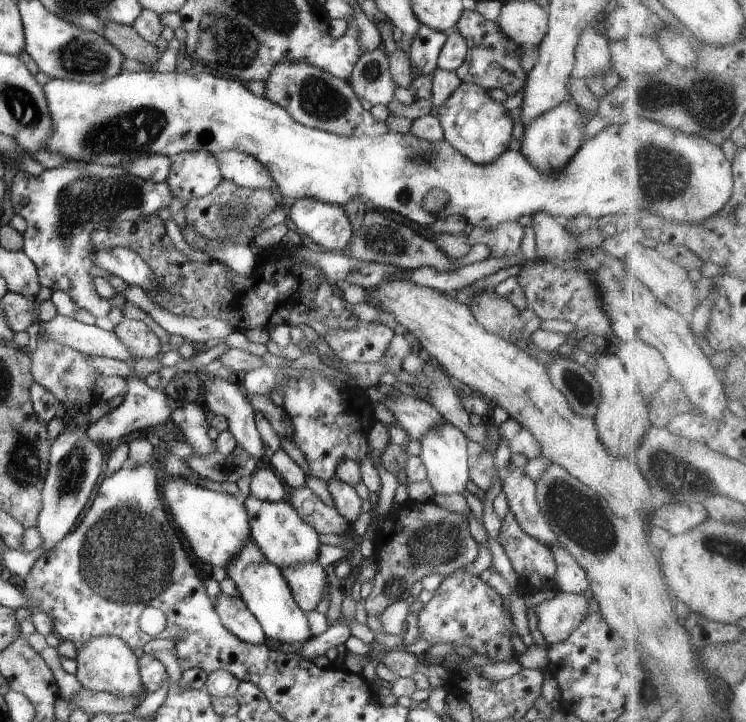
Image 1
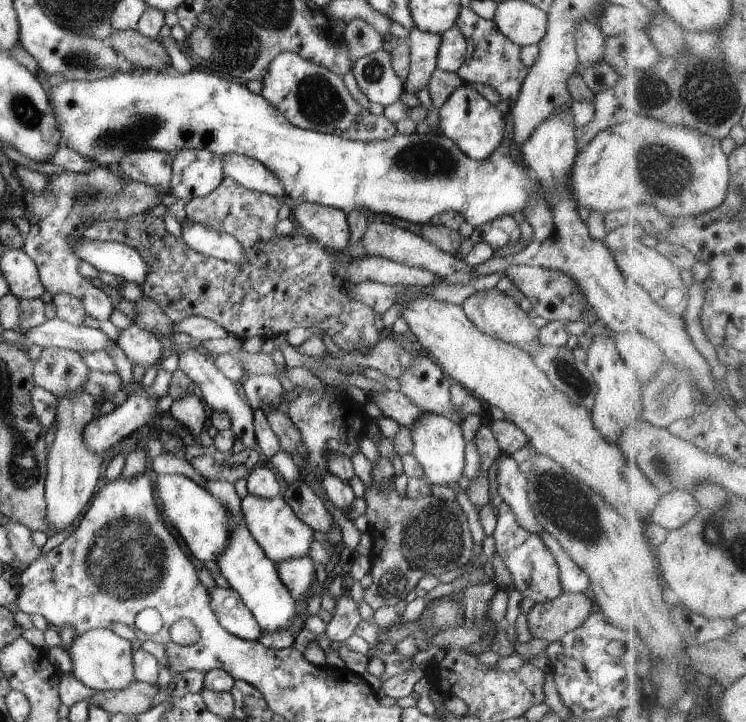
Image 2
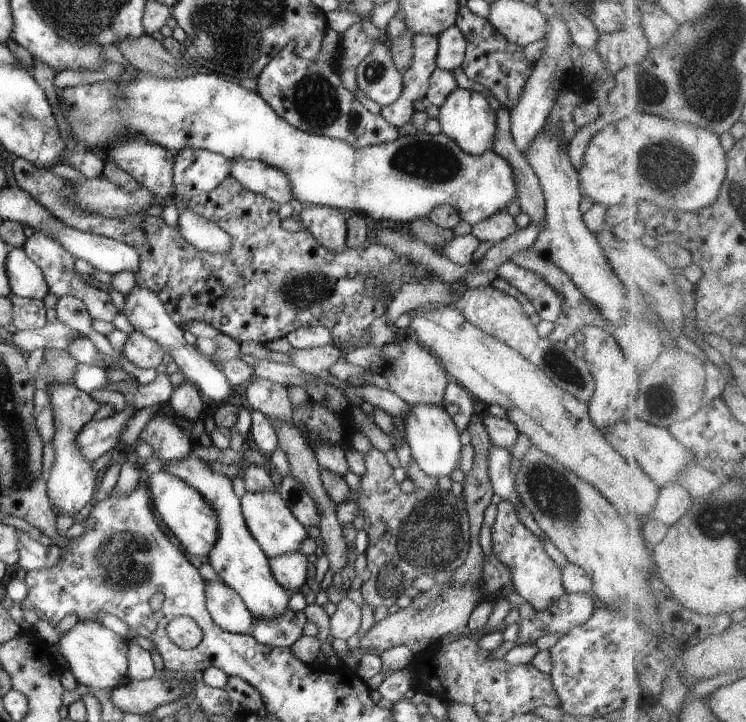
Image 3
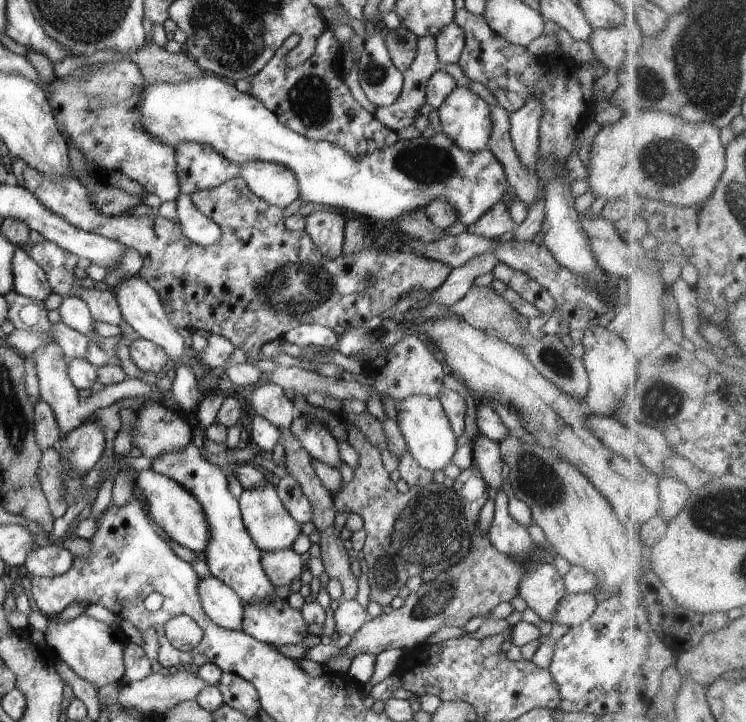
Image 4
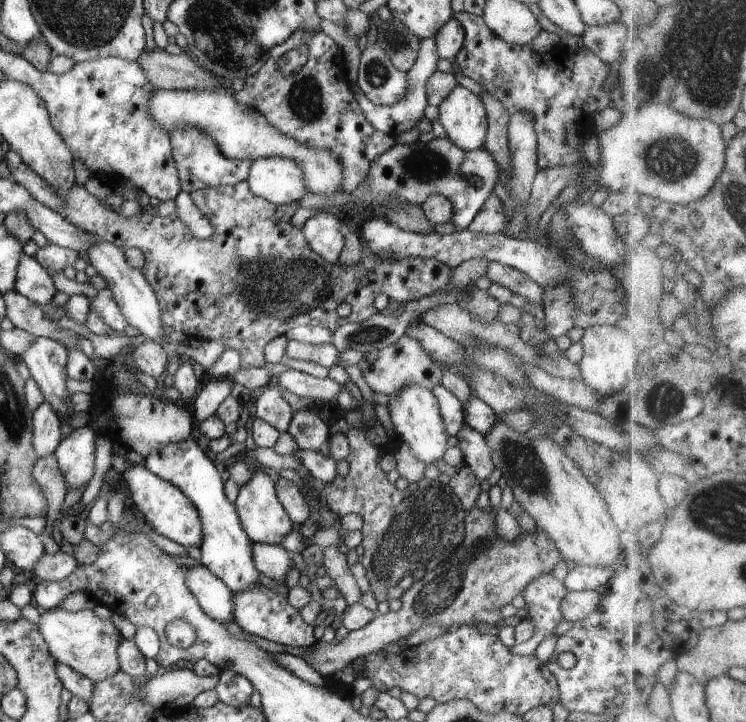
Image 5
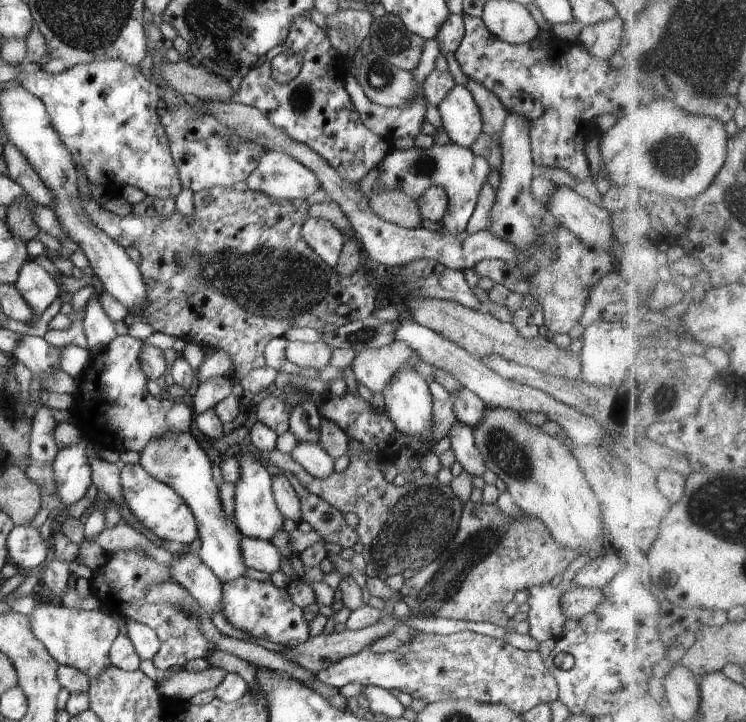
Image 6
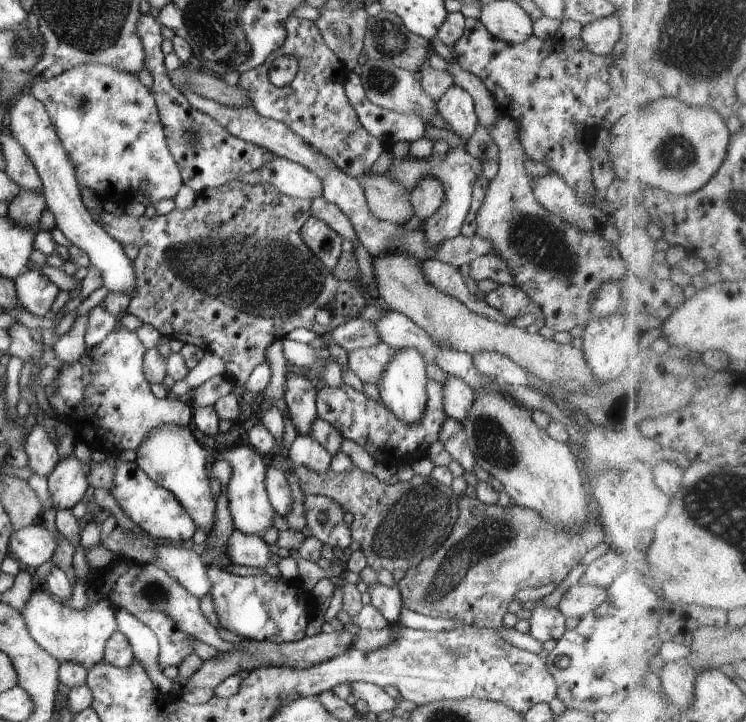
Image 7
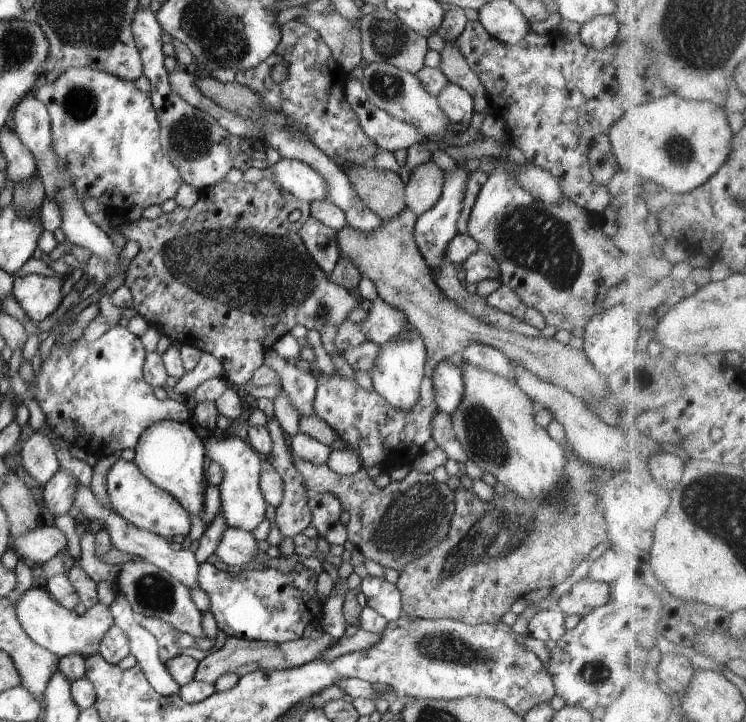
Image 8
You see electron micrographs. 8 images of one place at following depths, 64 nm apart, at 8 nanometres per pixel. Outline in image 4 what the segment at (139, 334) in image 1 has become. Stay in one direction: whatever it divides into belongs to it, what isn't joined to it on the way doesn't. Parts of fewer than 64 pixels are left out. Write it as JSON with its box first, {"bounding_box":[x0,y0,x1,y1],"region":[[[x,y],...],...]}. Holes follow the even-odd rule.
{"bounding_box":[129,338,168,376],"region":[[[137,338],[129,346],[130,358],[140,370],[155,373],[156,376],[168,362],[168,354],[164,348],[160,348],[154,342]]]}

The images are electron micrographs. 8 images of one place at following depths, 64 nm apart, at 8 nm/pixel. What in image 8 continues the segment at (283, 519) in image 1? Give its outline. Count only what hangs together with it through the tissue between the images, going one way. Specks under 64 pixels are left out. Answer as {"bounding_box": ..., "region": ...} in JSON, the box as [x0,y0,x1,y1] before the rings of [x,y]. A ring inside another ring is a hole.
{"bounding_box":[204,433,268,532],"region":[[[215,433],[204,440],[206,456],[211,462],[222,466],[224,478],[218,484],[220,490],[220,516],[229,527],[240,528],[252,532],[264,520],[268,503],[260,490],[260,470],[263,456],[259,455],[250,444],[238,436],[224,436]]]}

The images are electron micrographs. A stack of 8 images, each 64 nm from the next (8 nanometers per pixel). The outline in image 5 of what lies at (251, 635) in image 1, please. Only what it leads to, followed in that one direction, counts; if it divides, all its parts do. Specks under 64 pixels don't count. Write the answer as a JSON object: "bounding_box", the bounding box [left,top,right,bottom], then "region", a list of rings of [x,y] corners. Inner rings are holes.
{"bounding_box":[188,564,234,623],"region":[[[202,564],[188,567],[188,590],[194,594],[200,608],[217,623],[234,622],[234,594],[220,578]]]}

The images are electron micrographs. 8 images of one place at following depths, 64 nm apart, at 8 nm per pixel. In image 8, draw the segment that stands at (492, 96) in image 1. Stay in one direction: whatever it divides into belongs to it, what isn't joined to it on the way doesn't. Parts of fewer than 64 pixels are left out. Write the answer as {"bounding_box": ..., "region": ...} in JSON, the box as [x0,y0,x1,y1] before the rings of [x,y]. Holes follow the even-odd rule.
{"bounding_box":[437,83,474,124],"region":[[[449,83],[437,96],[442,112],[452,124],[470,124],[474,116],[473,100],[467,90]]]}

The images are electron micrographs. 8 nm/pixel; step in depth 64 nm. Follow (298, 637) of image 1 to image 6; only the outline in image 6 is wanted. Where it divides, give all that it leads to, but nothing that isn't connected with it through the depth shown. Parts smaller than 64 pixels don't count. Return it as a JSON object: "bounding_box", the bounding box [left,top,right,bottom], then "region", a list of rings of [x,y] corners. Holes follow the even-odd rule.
{"bounding_box":[138,432,248,582],"region":[[[168,432],[160,438],[152,438],[144,450],[140,452],[138,462],[152,478],[159,480],[176,490],[180,498],[188,504],[194,514],[200,542],[202,542],[197,555],[202,562],[212,570],[222,582],[234,582],[236,578],[246,577],[248,566],[242,560],[240,540],[243,534],[238,530],[234,519],[228,518],[222,512],[222,504],[218,492],[220,487],[214,484],[212,464],[206,452],[200,447],[196,439],[189,432]]]}

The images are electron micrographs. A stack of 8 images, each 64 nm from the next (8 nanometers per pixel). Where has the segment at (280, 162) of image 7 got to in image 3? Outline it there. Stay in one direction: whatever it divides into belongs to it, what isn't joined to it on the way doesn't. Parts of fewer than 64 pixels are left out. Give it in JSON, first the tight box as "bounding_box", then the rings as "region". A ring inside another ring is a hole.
{"bounding_box":[230,158,294,207],"region":[[[236,158],[231,162],[230,175],[236,178],[245,189],[268,198],[270,202],[278,204],[279,207],[294,200],[292,186],[286,174],[280,172],[278,168],[268,166],[264,162],[243,158]]]}

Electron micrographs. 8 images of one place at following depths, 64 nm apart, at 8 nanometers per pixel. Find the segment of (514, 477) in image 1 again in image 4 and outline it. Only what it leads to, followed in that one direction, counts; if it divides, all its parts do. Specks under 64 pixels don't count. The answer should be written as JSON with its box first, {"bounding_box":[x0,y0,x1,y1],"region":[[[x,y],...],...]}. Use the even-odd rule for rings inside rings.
{"bounding_box":[470,435,504,490],"region":[[[481,435],[476,440],[470,440],[472,445],[472,464],[478,466],[482,472],[482,478],[494,490],[504,488],[504,479],[502,478],[502,458],[500,458],[500,448],[498,444],[490,438]]]}

